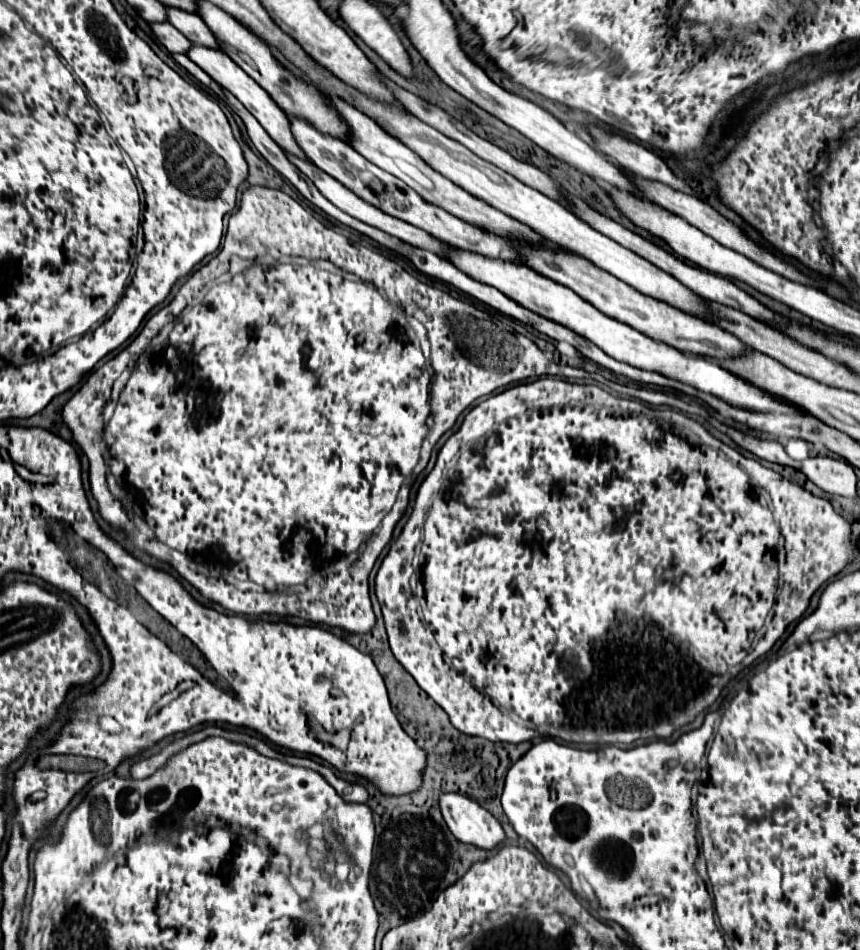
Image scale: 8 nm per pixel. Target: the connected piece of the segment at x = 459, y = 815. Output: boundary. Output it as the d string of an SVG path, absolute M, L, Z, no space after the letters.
M440 793L440 811L452 835L462 843L492 849L506 839L498 819L462 793Z

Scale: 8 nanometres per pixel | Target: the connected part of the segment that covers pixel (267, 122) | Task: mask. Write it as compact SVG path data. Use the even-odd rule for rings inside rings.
M192 45L186 53L198 67L202 67L216 83L220 83L224 89L228 89L236 99L242 101L242 105L246 105L246 109L258 119L258 123L266 129L266 133L286 151L296 153L298 157L308 159L304 153L300 153L300 149L296 149L296 143L292 141L292 133L288 133L288 121L284 121L284 113L280 113L280 107L272 101L272 97L250 77L246 75L226 53L218 51L218 49L210 49L210 47L202 47L202 45Z

